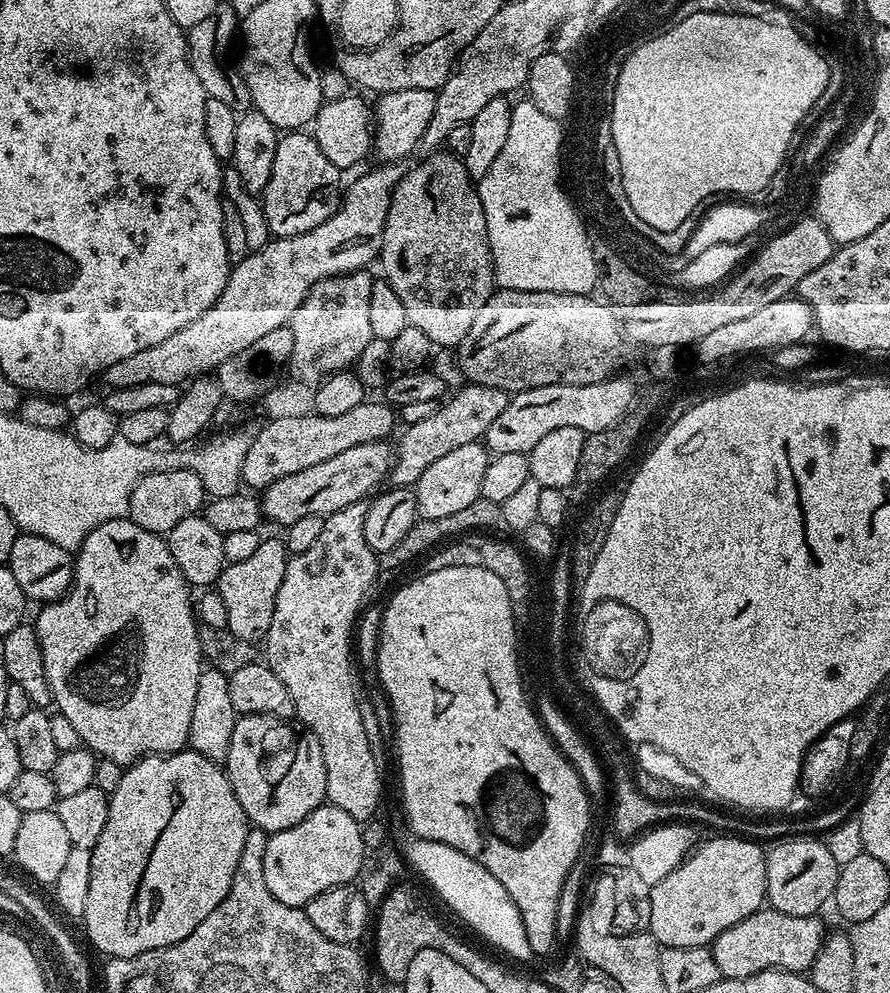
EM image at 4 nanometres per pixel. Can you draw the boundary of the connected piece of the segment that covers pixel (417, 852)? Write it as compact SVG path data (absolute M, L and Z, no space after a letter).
M409 839L407 863L436 891L436 896L469 928L477 932L488 944L493 944L500 952L505 952L512 960L533 959L530 942L526 939L526 926L522 922L522 914L518 914L518 906L506 894L506 886L486 870L474 858L462 854L462 850L454 850L454 846L434 842L433 840Z

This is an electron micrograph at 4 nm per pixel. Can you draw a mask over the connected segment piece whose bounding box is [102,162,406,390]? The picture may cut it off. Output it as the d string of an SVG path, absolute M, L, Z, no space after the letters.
M384 162L381 168L372 168L365 176L360 176L352 185L347 185L343 193L340 208L322 226L314 226L314 230L306 230L306 234L297 236L282 236L269 239L268 245L249 251L243 260L235 261L231 265L228 285L222 290L222 294L190 326L182 326L178 334L170 334L170 338L158 342L155 346L146 346L146 350L138 350L138 354L130 354L130 358L122 358L122 362L114 362L102 373L102 380L109 385L109 389L115 390L126 386L142 386L146 382L166 382L177 386L187 385L197 376L206 376L215 373L226 358L234 358L238 350L246 350L258 338L270 334L270 330L278 330L285 327L291 321L294 310L302 306L306 294L320 280L327 276L341 276L367 269L368 263L375 261L380 255L380 243L382 242L382 230L386 226L386 214L390 210L390 198L392 192L398 186L398 182L404 177L406 168L400 162Z

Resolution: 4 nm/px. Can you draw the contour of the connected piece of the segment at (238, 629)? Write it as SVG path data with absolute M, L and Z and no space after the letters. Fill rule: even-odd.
M264 538L251 558L233 564L225 563L220 573L218 590L228 611L227 631L234 638L260 642L267 637L270 621L274 618L274 602L278 602L278 589L282 587L282 578L286 578L289 559L288 545L283 539Z

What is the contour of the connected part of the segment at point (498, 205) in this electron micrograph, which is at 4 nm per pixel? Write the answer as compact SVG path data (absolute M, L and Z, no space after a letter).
M531 98L523 99L513 103L506 146L478 181L496 284L523 292L587 296L598 288L596 267L576 216L557 189L557 155L565 147L562 124L542 114Z

